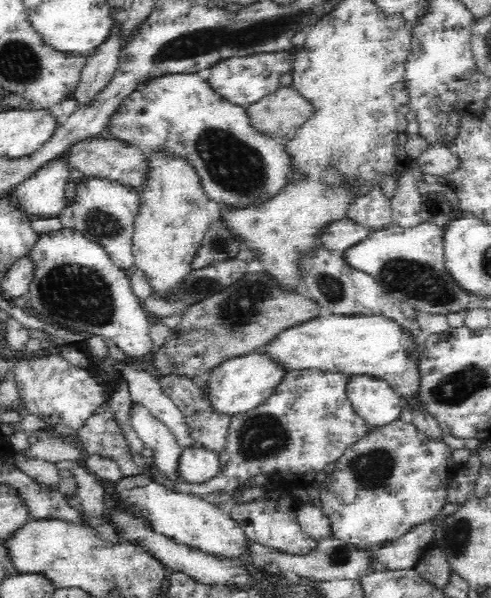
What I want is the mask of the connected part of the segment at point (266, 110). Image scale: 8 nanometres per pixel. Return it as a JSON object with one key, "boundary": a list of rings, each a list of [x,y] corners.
{"boundary":[[[280,85],[276,91],[265,95],[260,101],[249,105],[248,111],[252,116],[252,123],[260,130],[269,133],[269,135],[289,135],[295,136],[295,132],[310,121],[316,115],[317,107],[310,99],[306,98],[304,94],[296,86]]]}

